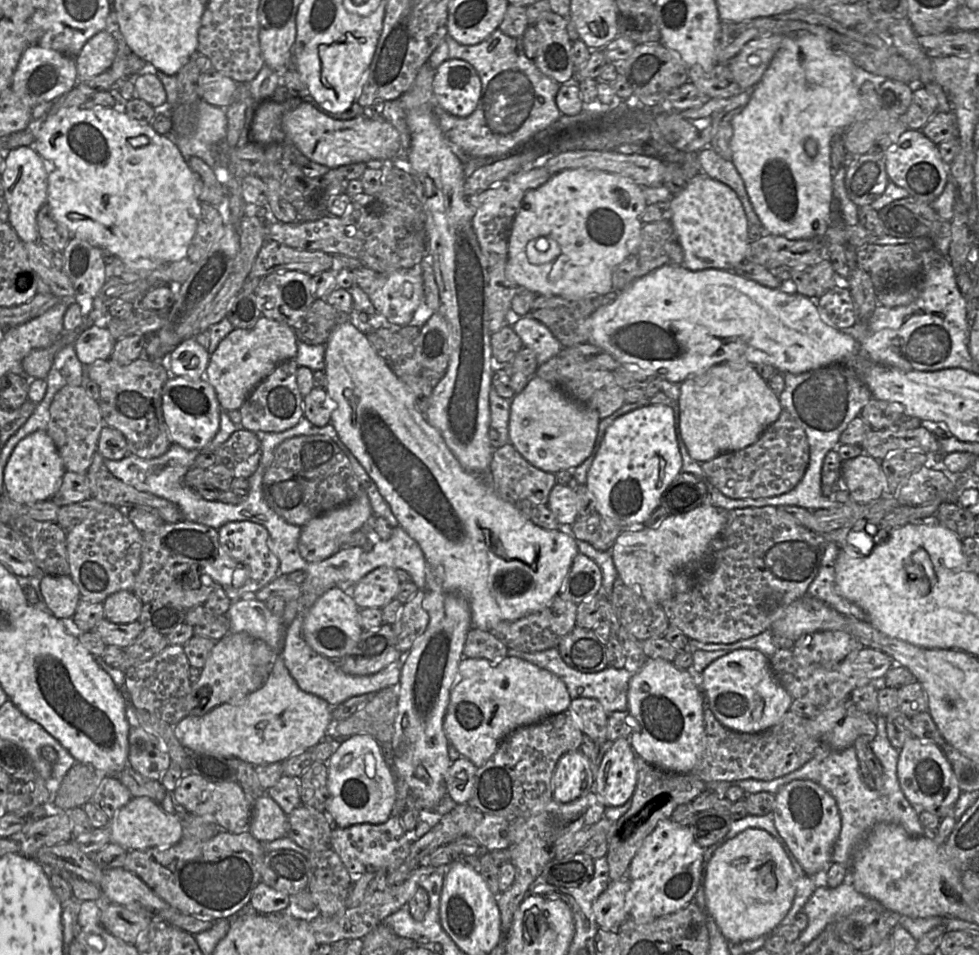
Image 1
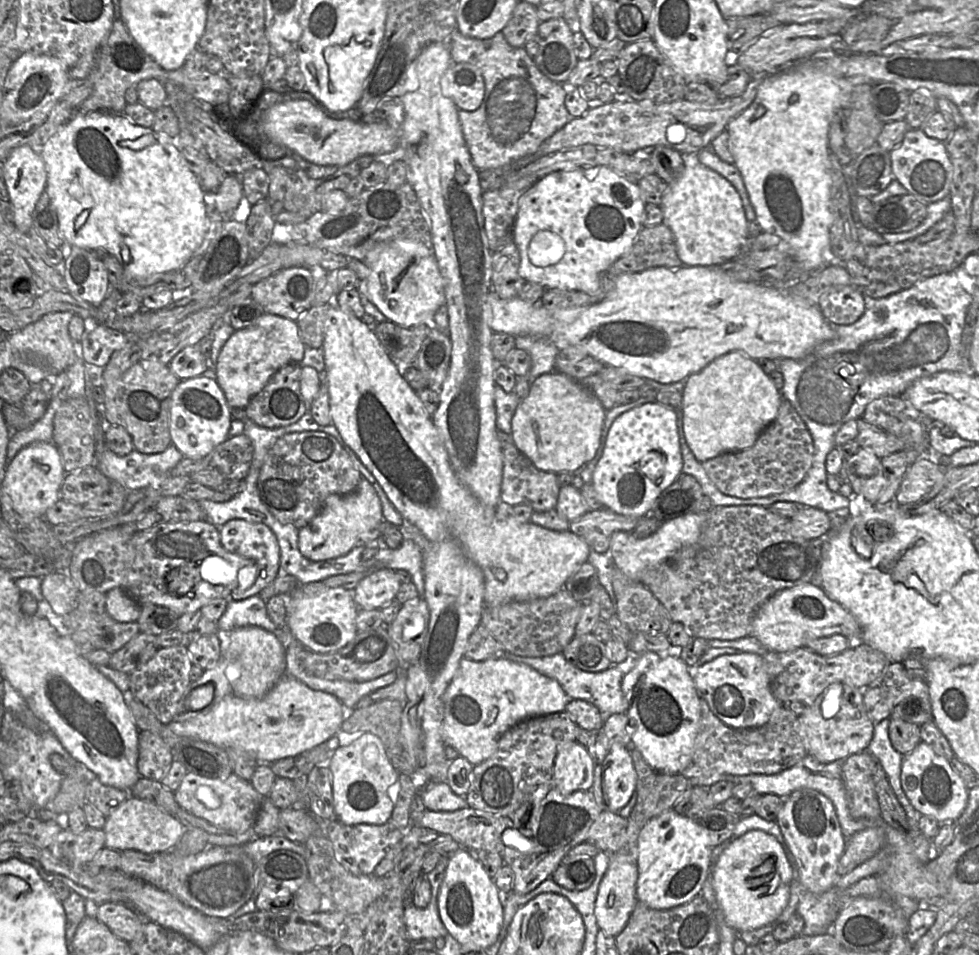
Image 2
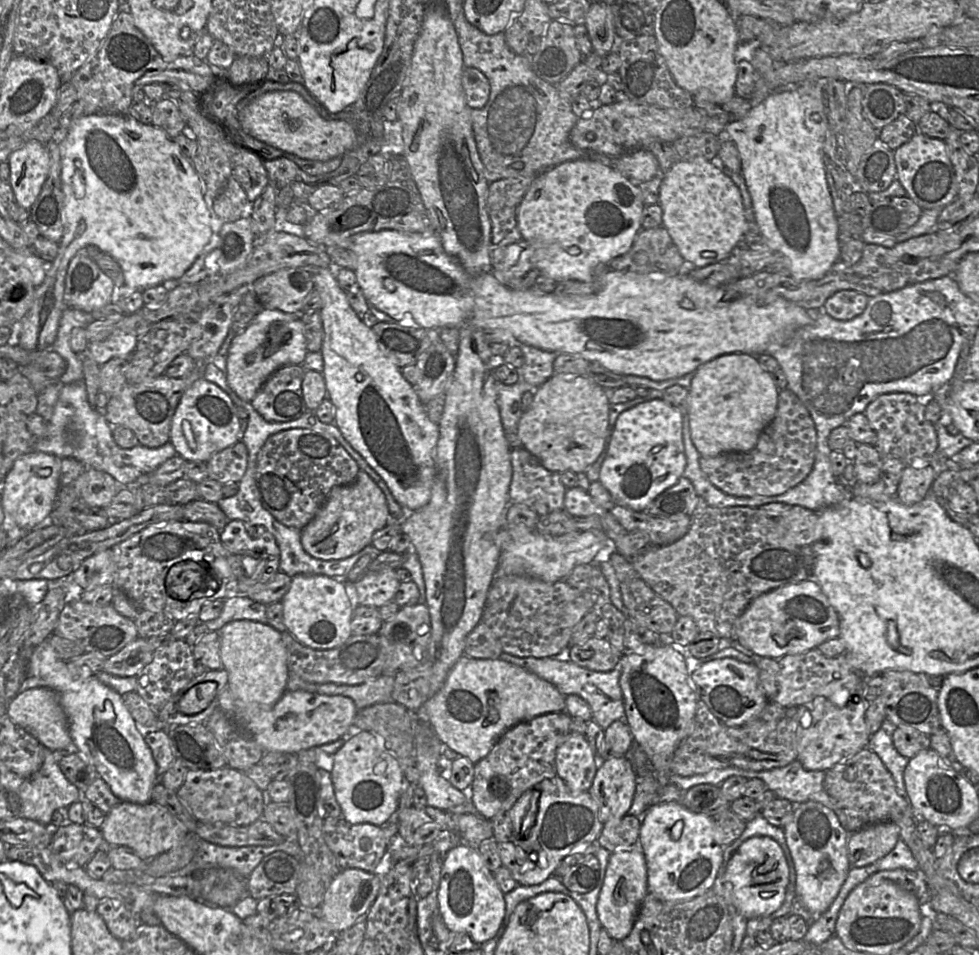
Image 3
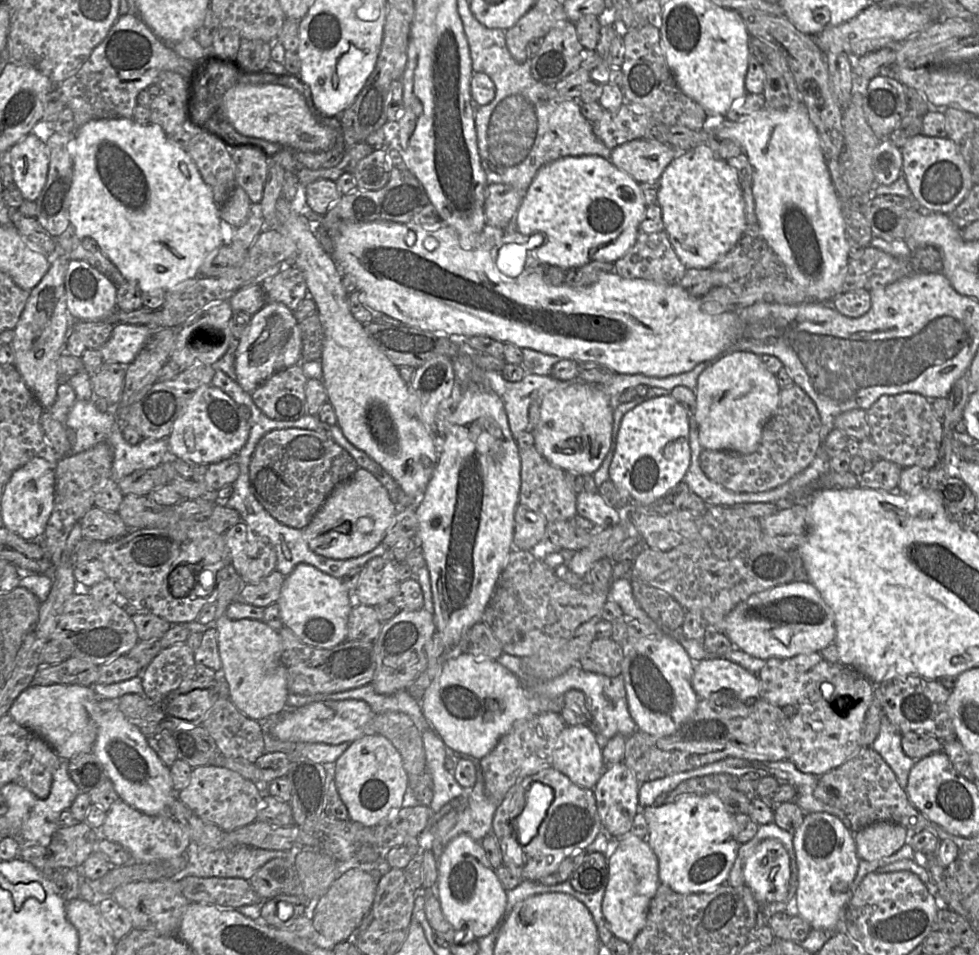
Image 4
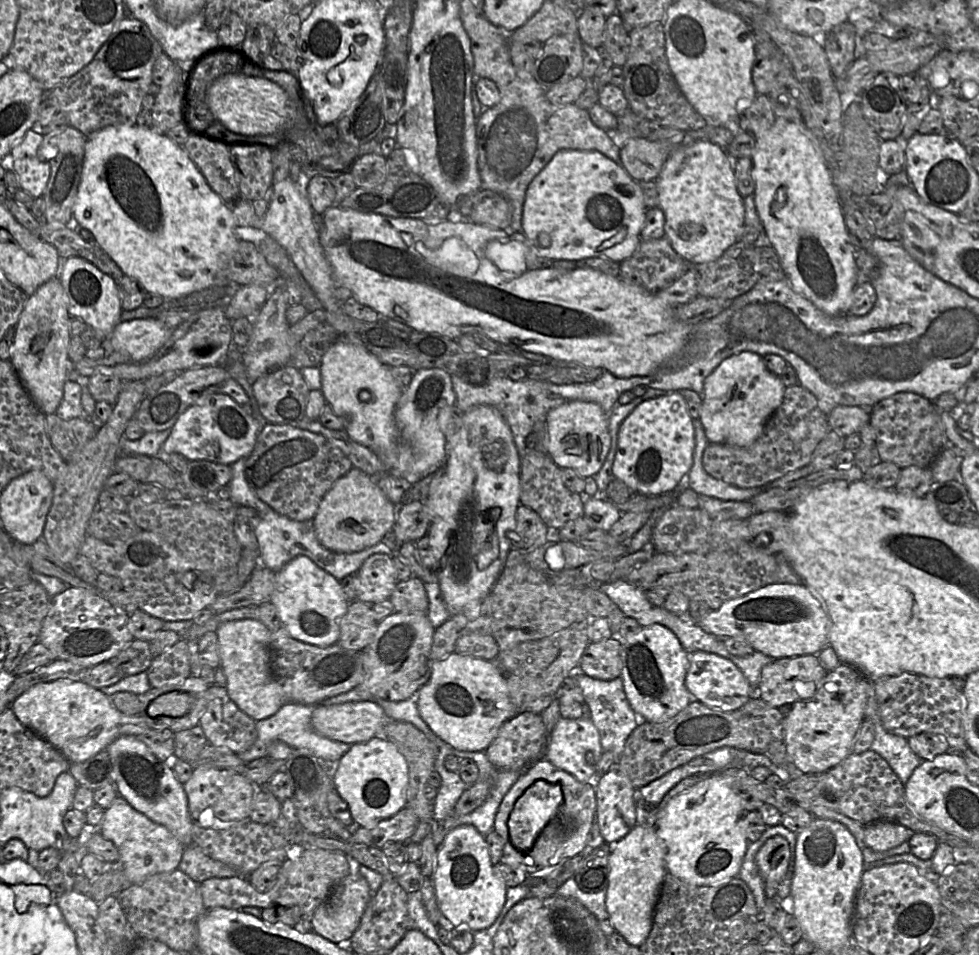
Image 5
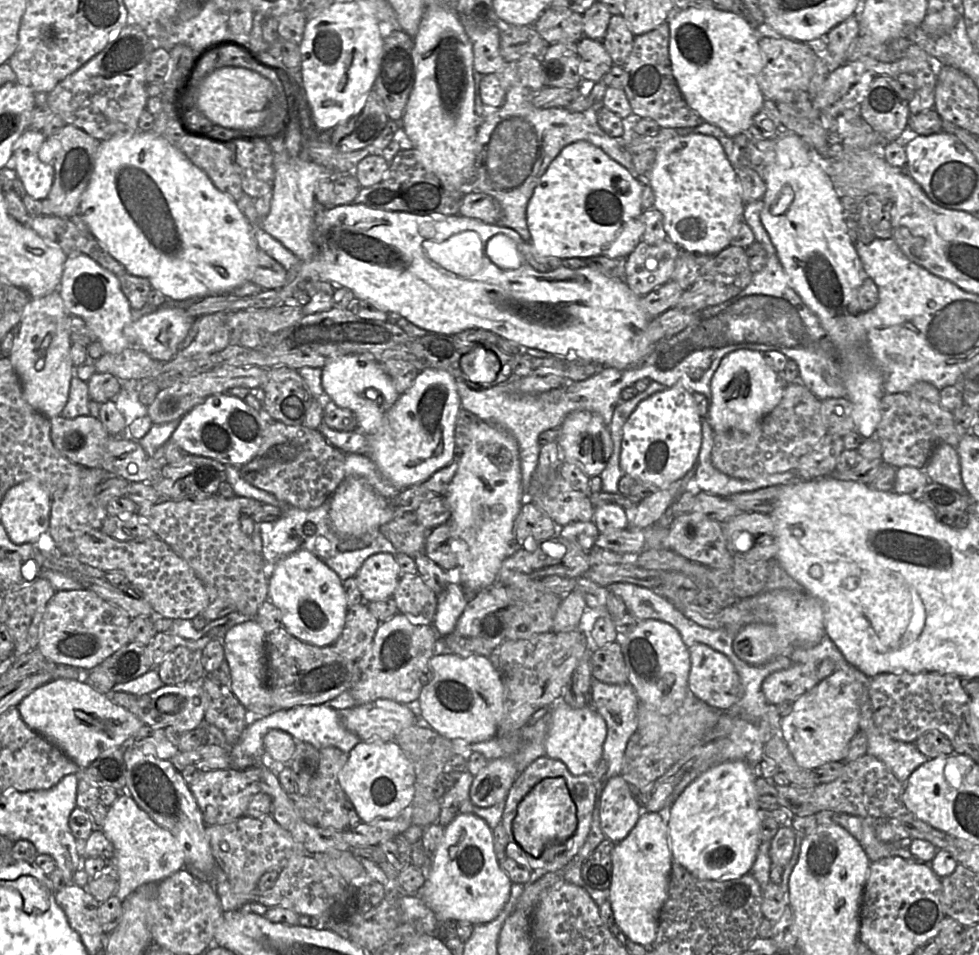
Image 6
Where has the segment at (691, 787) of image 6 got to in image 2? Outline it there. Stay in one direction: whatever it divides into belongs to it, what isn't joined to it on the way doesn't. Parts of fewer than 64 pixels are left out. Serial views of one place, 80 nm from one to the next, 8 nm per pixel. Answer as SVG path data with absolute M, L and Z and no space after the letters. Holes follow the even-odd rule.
M674 809L651 818L641 830L636 845L638 902L652 909L667 910L699 896L708 876L713 848L709 846L707 830Z

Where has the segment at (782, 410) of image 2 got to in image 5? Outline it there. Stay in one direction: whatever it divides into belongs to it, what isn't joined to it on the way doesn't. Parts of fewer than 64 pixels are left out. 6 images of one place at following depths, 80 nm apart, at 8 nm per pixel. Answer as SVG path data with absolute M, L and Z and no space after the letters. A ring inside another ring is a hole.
M798 383L785 387L780 406L767 420L759 438L748 447L708 443L702 464L713 478L738 488L764 486L810 463L812 454L830 427L817 399Z

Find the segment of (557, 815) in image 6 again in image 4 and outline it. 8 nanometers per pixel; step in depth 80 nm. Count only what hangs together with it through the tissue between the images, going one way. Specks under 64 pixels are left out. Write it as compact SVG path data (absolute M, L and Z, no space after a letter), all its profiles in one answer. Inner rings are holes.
M539 781L531 783L524 808L513 820L516 838L521 845L527 845L535 837L553 799L554 791L550 786Z

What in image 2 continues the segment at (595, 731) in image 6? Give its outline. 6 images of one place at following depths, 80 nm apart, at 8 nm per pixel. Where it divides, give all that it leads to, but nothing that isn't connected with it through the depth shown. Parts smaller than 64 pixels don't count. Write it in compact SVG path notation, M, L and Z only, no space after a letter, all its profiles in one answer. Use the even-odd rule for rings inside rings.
M578 741L564 743L553 767L553 785L564 795L592 790L594 763L588 748Z

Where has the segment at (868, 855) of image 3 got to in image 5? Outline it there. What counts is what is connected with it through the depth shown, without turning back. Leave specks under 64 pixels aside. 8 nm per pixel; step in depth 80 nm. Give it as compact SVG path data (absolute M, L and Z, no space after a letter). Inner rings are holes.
M892 821L874 822L865 826L864 845L876 852L887 851L909 841L913 832Z

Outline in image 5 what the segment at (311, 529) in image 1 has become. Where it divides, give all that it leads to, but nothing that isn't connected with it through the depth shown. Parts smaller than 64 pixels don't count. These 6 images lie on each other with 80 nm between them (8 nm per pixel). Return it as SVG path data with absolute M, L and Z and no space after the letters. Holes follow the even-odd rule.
M352 468L322 499L313 518L316 537L325 548L334 552L362 551L382 541L392 530L396 508L374 478L359 468Z

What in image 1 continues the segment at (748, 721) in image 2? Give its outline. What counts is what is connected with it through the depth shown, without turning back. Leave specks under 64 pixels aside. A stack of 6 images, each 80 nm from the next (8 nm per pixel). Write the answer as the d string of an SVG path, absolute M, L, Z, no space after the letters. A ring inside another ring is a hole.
M742 648L711 662L701 673L701 690L717 720L726 728L757 733L776 725L794 700L772 673L769 658L758 650Z

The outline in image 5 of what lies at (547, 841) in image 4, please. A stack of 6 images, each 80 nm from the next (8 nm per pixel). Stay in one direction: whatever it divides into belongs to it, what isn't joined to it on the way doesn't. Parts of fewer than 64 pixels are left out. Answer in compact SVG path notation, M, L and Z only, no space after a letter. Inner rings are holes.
M540 759L522 772L518 780L504 796L495 816L493 830L503 839L501 863L523 869L528 876L546 876L558 870L568 859L579 854L586 846L588 835L595 822L596 792L595 783L583 783L573 775L554 766L547 759ZM537 780L559 784L563 792L563 802L556 815L545 826L533 847L528 851L517 849L510 839L508 820L516 801Z

